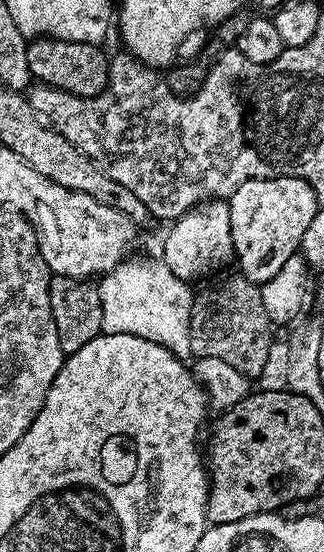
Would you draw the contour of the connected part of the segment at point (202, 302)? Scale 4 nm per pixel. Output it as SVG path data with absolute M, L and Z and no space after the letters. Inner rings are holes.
M243 276L236 277L225 278L206 290L196 291L189 321L189 352L193 356L215 356L227 360L227 364L237 372L243 372L245 378L256 380L269 362L275 323L267 316L267 308L263 308L261 286Z

